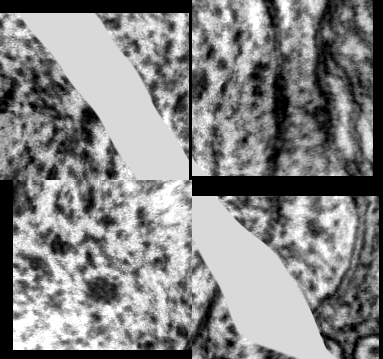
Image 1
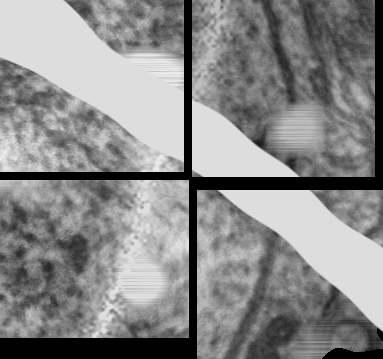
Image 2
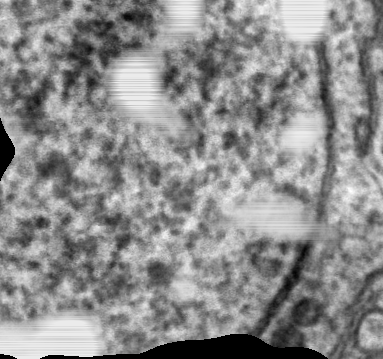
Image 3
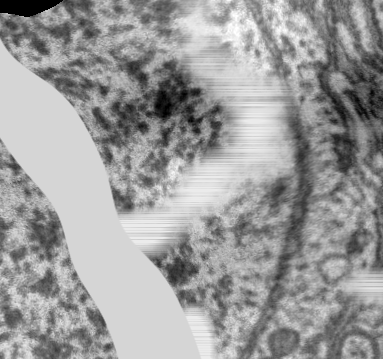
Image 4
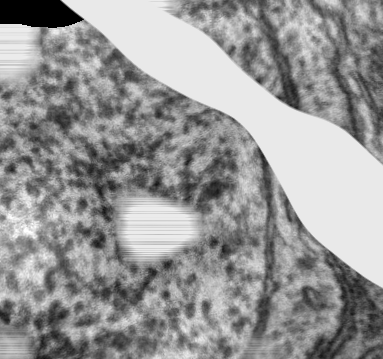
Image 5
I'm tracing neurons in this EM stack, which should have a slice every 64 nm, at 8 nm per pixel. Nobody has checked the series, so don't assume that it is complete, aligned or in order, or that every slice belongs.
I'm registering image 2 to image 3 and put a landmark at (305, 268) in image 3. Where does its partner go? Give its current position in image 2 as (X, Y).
(270, 287)

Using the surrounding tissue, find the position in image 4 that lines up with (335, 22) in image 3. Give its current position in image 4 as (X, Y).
(291, 48)

